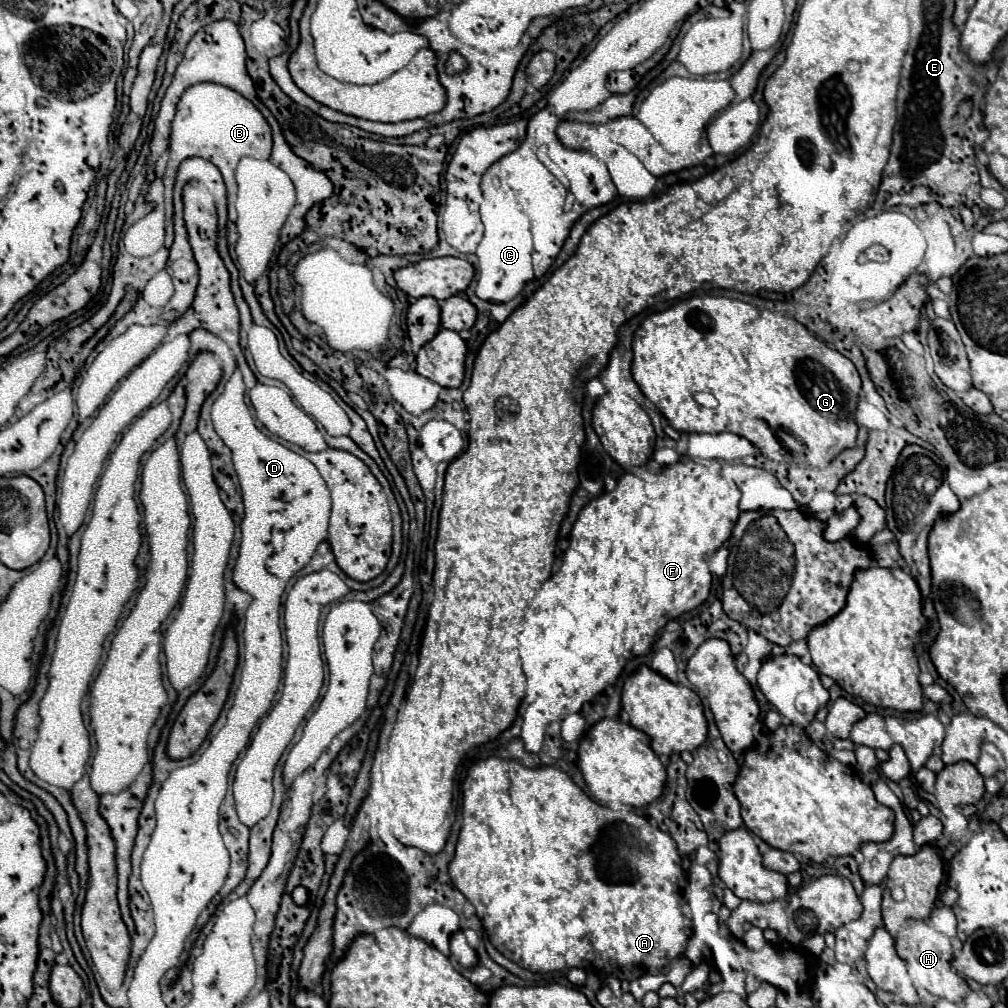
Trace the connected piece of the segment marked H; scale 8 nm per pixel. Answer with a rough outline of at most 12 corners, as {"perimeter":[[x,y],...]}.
{"perimeter":[[908,919],[896,939],[912,979],[962,1003],[968,983],[950,965],[952,945]]}

